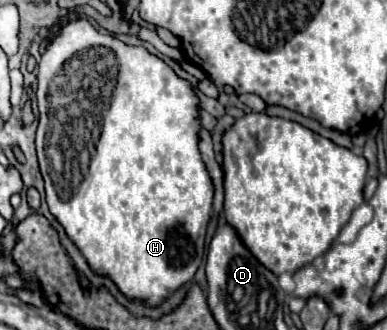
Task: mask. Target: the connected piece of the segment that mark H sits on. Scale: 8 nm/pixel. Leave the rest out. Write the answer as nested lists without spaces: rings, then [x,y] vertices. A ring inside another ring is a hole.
[[[74,17],[64,21],[50,37],[46,51],[42,53],[42,59],[36,67],[36,101],[40,109],[40,121],[36,131],[36,149],[38,149],[38,161],[40,171],[46,183],[46,201],[52,211],[52,215],[64,225],[68,237],[76,243],[76,247],[86,257],[88,265],[98,275],[108,275],[116,281],[120,291],[128,295],[130,299],[144,299],[148,305],[158,305],[170,295],[174,289],[178,289],[182,283],[190,281],[204,257],[204,239],[206,239],[206,227],[212,215],[212,197],[214,197],[214,185],[212,177],[208,175],[208,169],[202,161],[198,141],[200,141],[200,99],[194,91],[194,87],[178,77],[174,69],[164,63],[160,57],[152,55],[146,47],[140,45],[126,45],[120,39],[112,35],[102,35],[98,29],[94,29],[88,19]],[[110,77],[116,77],[116,89],[110,97]]]

